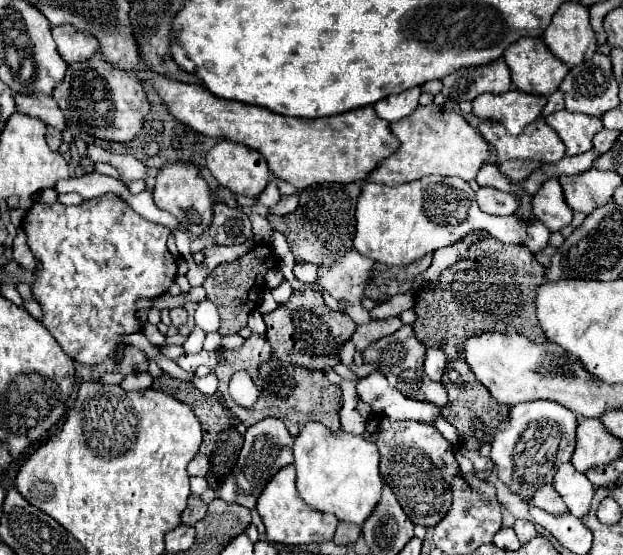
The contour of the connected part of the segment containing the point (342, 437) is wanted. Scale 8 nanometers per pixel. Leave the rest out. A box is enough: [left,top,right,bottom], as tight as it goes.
[293,423,381,525]

